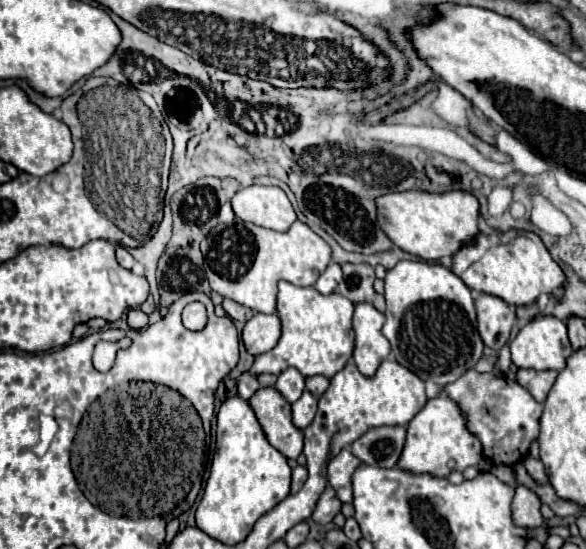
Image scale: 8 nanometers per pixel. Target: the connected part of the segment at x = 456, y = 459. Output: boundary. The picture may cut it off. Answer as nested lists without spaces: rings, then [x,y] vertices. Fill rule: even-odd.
[[[440,394],[426,402],[426,406],[410,420],[408,434],[410,434],[410,438],[406,438],[402,456],[398,460],[398,466],[408,472],[418,472],[418,474],[426,472],[426,474],[432,474],[438,478],[446,478],[452,470],[462,472],[468,466],[476,466],[482,458],[482,444],[478,442],[478,438],[474,438],[474,434],[470,434],[470,430],[466,430],[466,414],[462,414],[462,408],[446,394]]]

